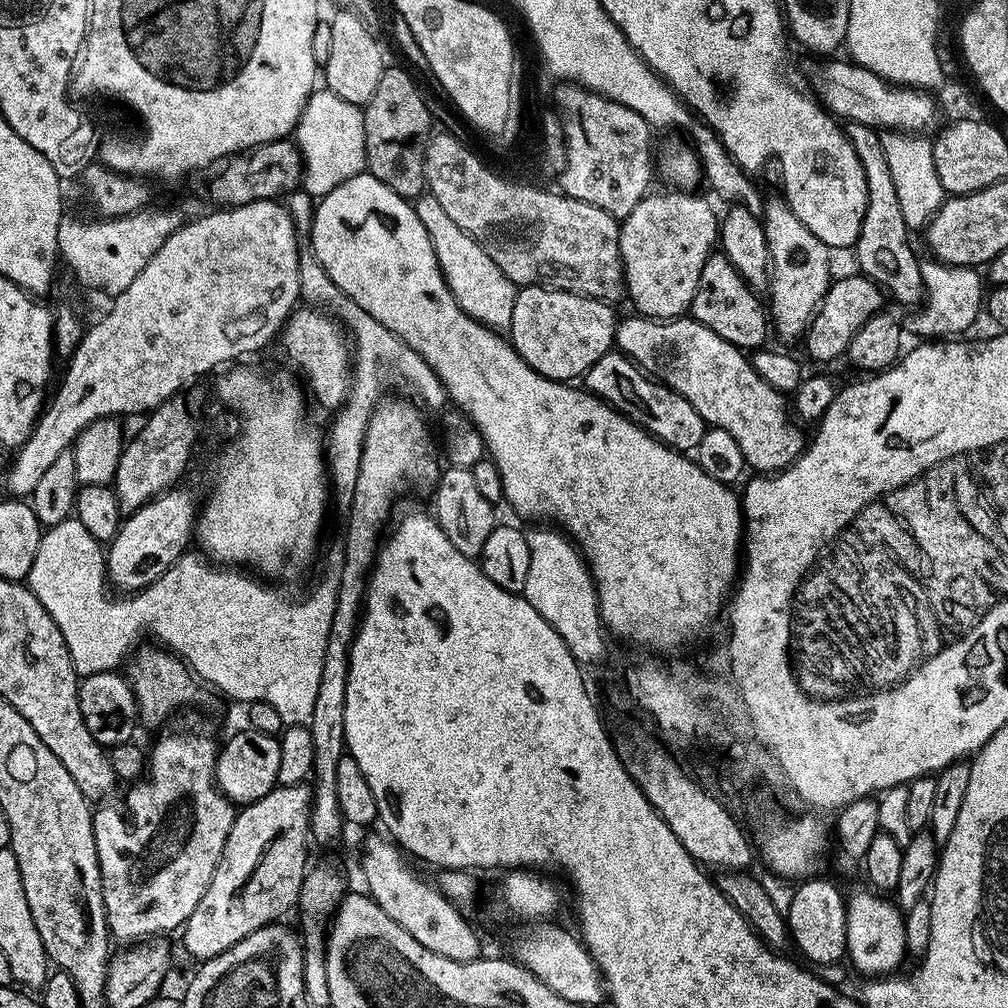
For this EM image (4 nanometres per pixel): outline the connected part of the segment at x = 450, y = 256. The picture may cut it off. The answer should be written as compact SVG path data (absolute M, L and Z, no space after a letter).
M421 193L415 199L413 208L418 214L419 221L431 236L435 256L438 258L444 280L463 312L496 331L504 332L511 329L517 285L506 278L506 274L478 246L476 240L466 235L446 214L446 210L439 205L438 200L431 193Z

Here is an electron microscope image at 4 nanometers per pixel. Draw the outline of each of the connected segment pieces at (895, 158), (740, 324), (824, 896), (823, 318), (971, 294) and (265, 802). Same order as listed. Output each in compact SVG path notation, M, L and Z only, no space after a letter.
M888 130L881 135L880 141L882 150L886 150L886 162L894 178L902 218L906 218L906 226L910 230L923 229L946 199L942 182L938 182L938 170L934 170L932 140L920 134Z
M722 254L709 256L706 266L702 266L702 278L698 278L698 290L690 309L691 319L702 322L718 338L726 338L741 350L755 350L770 336L770 320L766 308L760 305L757 293L740 277L738 270Z
M808 878L795 885L796 893L792 896L788 908L786 904L786 919L788 922L788 934L791 943L796 944L796 948L808 960L813 960L816 964L836 964L841 959L845 959L848 943L846 942L846 914L848 906L845 893L840 893L828 880L821 878Z
M863 274L844 276L841 280L833 279L828 286L828 293L822 298L816 314L802 337L802 344L816 360L836 360L848 351L850 338L870 318L874 318L885 307L886 293L880 285Z
M935 258L923 259L920 263L922 278L924 282L925 293L927 296L923 304L916 310L918 311L906 324L906 328L920 336L918 338L956 338L964 334L976 320L979 312L981 315L984 304L984 289L980 280L979 271L968 267L958 267L950 264L944 264Z
M307 783L280 784L272 788L270 794L258 798L252 804L243 805L237 811L236 821L230 826L230 834L222 850L222 858L214 870L214 878L210 878L210 886L206 894L202 894L202 902L194 906L194 914L190 914L187 924L182 928L184 948L196 962L212 960L230 946L242 942L242 938L254 934L254 930L268 927L279 921L283 912L297 907L300 887L310 864L308 827L311 813L312 789Z

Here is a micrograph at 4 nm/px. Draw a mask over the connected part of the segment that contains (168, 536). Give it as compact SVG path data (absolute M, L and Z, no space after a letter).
M173 486L167 492L154 497L149 504L144 504L137 512L129 512L123 517L120 529L106 548L106 576L113 589L121 588L124 594L139 592L140 589L152 584L176 564L176 560L185 555L184 548L194 536L194 529L198 519L198 500L184 489L184 486Z

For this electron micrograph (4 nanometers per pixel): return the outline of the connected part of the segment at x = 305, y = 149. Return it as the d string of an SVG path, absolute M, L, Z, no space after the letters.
M329 90L313 91L312 96L306 102L306 106L300 115L300 121L296 123L294 143L300 149L302 161L302 188L314 198L330 194L334 186L342 186L350 178L354 178L360 172L365 171L364 159L364 113L361 105L344 101L338 94Z

